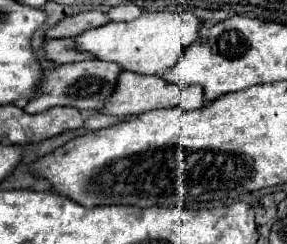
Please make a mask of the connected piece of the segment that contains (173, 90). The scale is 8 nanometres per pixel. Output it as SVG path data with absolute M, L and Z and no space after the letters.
M123 71L117 77L115 91L111 97L107 97L101 113L103 115L115 115L115 117L127 117L127 115L141 115L145 111L153 109L165 109L165 107L183 107L183 109L201 109L209 101L203 99L201 87L197 85L173 85L161 79L159 75L139 75L139 73L129 73Z

